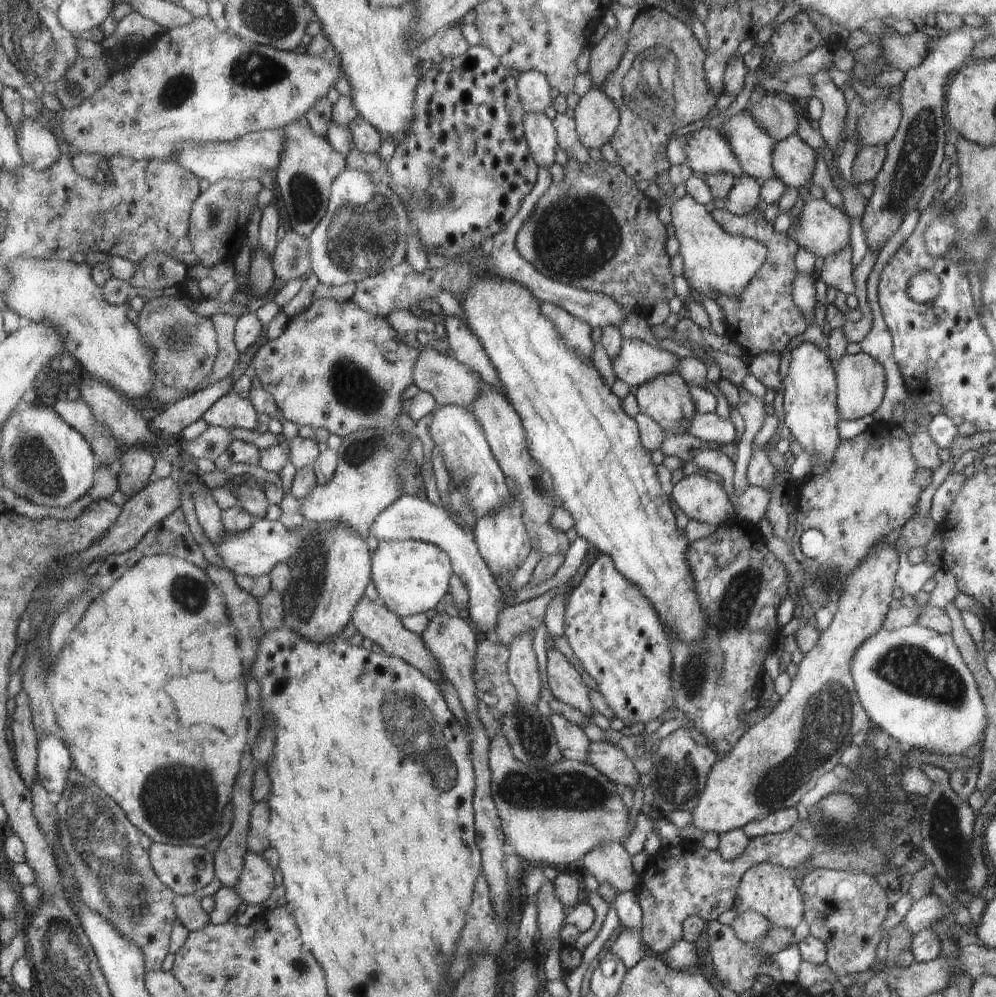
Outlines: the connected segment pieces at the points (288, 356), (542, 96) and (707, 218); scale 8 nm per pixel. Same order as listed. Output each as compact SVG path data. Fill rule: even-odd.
M319 299L311 302L311 305L306 310L289 319L284 332L278 338L260 342L260 347L254 356L252 366L256 369L256 377L261 382L261 388L274 397L277 408L282 410L284 418L300 427L306 424L312 426L313 429L322 427L323 429L328 429L331 434L335 434L335 432L356 433L360 431L360 428L390 428L390 430L394 430L396 420L400 416L400 408L402 408L400 406L400 396L412 384L412 374L415 374L415 372L412 372L412 368L415 368L415 362L418 360L418 350L414 346L404 344L398 339L398 336L398 331L388 323L386 317L362 310L354 301L348 300L340 303L335 299Z
M536 71L520 73L518 78L518 93L524 110L544 112L544 109L552 104L551 86L547 78Z
M690 195L676 199L671 204L671 220L679 252L683 256L684 278L690 282L693 292L703 291L711 296L714 291L732 295L737 299L750 284L751 278L767 260L767 246L764 243L728 234Z

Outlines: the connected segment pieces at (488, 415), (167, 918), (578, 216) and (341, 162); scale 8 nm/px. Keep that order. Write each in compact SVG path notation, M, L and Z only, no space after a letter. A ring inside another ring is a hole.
M484 383L481 394L478 393L471 405L464 408L467 408L476 422L479 422L480 428L484 431L484 438L491 446L492 454L498 459L503 473L520 485L521 492L516 497L521 498L525 508L523 517L525 525L528 526L529 537L532 539L532 547L538 548L541 558L547 554L559 554L563 556L564 560L563 552L568 550L570 541L566 532L558 532L549 524L550 515L561 506L562 502L553 490L553 482L548 472L537 465L527 451L527 439L523 431L522 419L515 411L515 407L500 391L488 383Z
M75 766L68 788L58 797L57 807L61 814L59 829L63 848L68 853L74 869L82 900L90 910L101 914L128 940L143 948L148 973L162 971L170 956L170 942L174 926L179 921L175 902L177 893L160 878L151 859L151 851L140 842L141 830L131 821L123 806L110 797L103 788L94 784Z
M574 157L568 158L563 166L563 180L551 182L518 231L515 247L520 256L548 278L577 289L608 295L619 307L630 306L638 314L650 310L658 300L668 303L675 295L674 284L670 258L664 252L666 228L658 220L656 206L638 192L635 179L627 175L619 164L591 158L583 163Z
M305 119L285 126L282 134L282 152L273 173L274 185L280 190L292 230L309 237L326 212L331 184L346 167L346 161L343 154L334 150L326 137L315 133Z

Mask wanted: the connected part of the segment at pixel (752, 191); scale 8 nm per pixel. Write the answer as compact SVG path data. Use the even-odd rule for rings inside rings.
M740 175L736 178L734 186L726 197L725 208L733 215L742 217L748 214L760 202L760 184L748 175Z

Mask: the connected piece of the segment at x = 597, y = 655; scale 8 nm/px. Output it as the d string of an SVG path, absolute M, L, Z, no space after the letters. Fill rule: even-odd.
M600 553L589 566L580 584L571 591L565 604L563 634L568 639L572 652L580 660L583 670L594 678L598 691L610 706L610 712L614 712L625 726L630 727L642 722L649 727L649 731L654 730L656 726L665 722L662 718L670 708L676 710L672 693L669 638L666 638L662 630L658 614L640 592L639 587L617 571L615 563L604 553Z

